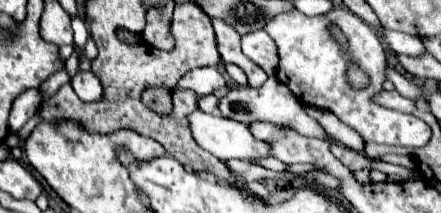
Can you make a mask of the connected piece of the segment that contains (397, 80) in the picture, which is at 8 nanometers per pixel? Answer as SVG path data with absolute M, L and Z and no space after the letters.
M387 65L385 70L387 79L391 81L396 91L399 94L408 97L416 102L425 102L423 89L415 86L410 80L406 79L403 75L396 72L393 68Z

